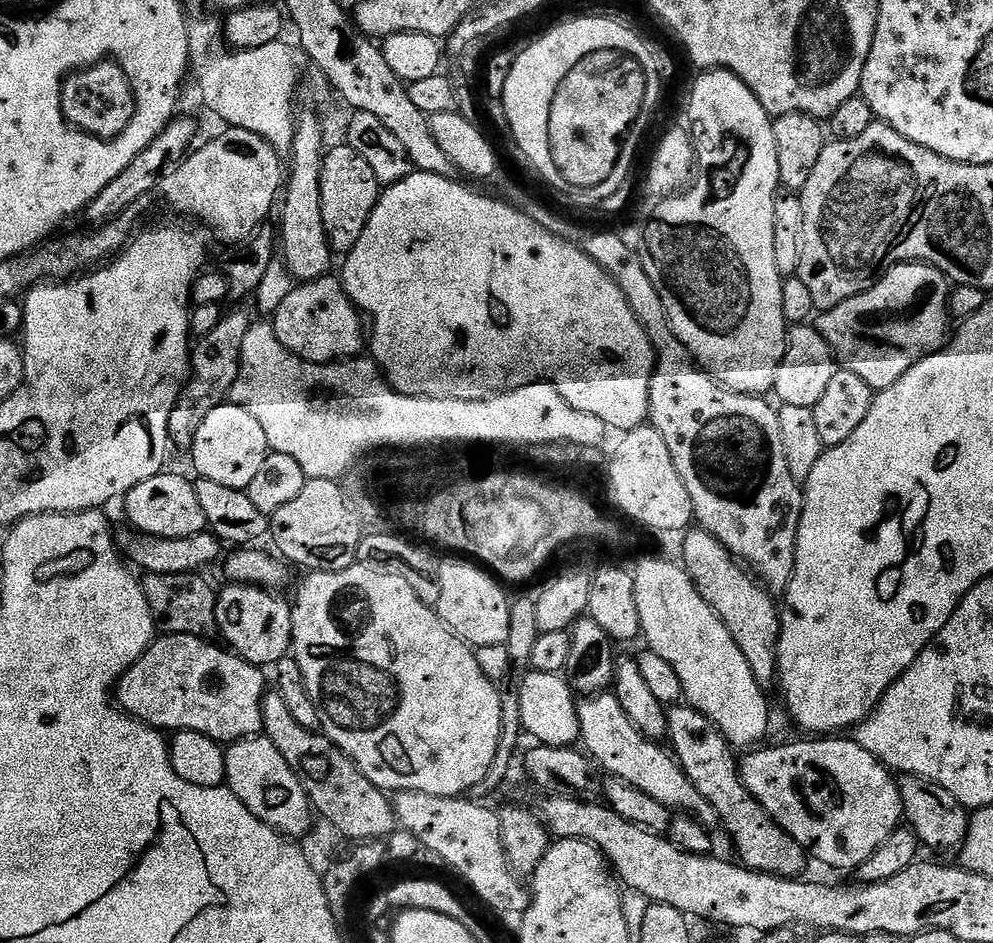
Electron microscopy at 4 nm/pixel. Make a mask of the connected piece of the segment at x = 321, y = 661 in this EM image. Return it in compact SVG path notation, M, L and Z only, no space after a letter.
M357 562L349 566L341 572L313 572L309 571L308 576L300 584L300 589L296 592L296 600L292 604L292 646L291 655L298 662L298 666L302 670L302 678L306 682L306 690L310 694L310 698L316 701L316 709L318 710L318 718L320 719L320 728L323 735L328 736L340 749L349 756L354 763L360 767L362 774L366 774L366 778L370 778L370 782L374 782L374 786L384 789L385 793L395 794L397 792L421 792L422 794L430 794L431 796L455 796L463 797L465 794L471 793L474 786L478 786L486 778L486 774L492 769L492 763L496 757L498 750L498 742L500 741L500 731L502 730L502 702L500 701L500 689L492 683L490 678L486 678L486 674L482 674L481 668L478 666L478 658L475 651L464 641L459 640L452 631L440 621L440 616L436 612L435 607L431 604L424 604L422 598L418 598L418 594L414 594L414 589L410 587L404 579L398 578L398 574L390 574L389 572L380 572L374 566L368 568L363 562Z

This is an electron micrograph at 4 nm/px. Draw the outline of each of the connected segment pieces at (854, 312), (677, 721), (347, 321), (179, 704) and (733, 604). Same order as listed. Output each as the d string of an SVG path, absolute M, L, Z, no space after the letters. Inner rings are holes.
M895 264L885 272L874 287L834 306L828 312L815 317L814 326L824 341L832 348L832 354L846 370L858 374L873 390L889 388L910 370L923 356L939 352L950 339L950 281L930 264Z
M676 706L668 713L667 743L672 743L671 751L680 769L690 778L690 782L714 806L719 827L730 837L731 847L736 847L739 863L765 876L787 876L796 878L810 857L801 844L790 834L786 834L773 820L772 815L746 790L740 780L738 756L733 745L714 727L701 712L687 706Z
M329 274L320 280L309 280L293 287L286 302L282 302L282 306L278 306L278 310L274 313L278 342L282 342L286 350L290 350L296 356L301 356L311 364L343 362L349 358L359 357L363 353L360 351L363 348L365 351L366 348L366 324L362 319L362 313L348 297L343 283L337 277L335 280L334 277L335 275Z
M161 635L142 658L126 670L114 689L114 700L127 715L169 733L197 732L222 746L249 740L264 731L264 676L257 665L198 636Z
M696 526L683 537L684 560L682 567L687 572L698 594L714 610L714 614L730 630L730 638L738 642L738 650L750 662L754 678L760 687L768 690L777 683L778 642L780 641L780 613L773 593L769 592L759 579L736 557L731 556L709 532ZM689 535L689 536L688 536ZM688 536L688 537L687 537Z

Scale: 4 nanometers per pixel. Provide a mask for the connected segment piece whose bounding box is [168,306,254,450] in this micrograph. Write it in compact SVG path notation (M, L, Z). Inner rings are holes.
M236 306L233 312L225 311L218 326L214 326L210 334L199 337L191 349L188 383L184 385L168 423L168 435L175 447L177 444L184 450L191 449L194 434L198 434L198 426L202 426L206 414L210 414L210 410L225 403L232 395L232 387L240 373L242 342L246 339L246 330L250 330L254 323L254 316L242 307Z

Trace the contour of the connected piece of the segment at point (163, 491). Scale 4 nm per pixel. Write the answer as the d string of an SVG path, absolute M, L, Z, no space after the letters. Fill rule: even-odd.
M171 470L150 478L123 497L124 512L135 531L158 538L186 538L205 531L206 514L198 502L195 483L184 476L175 476Z

